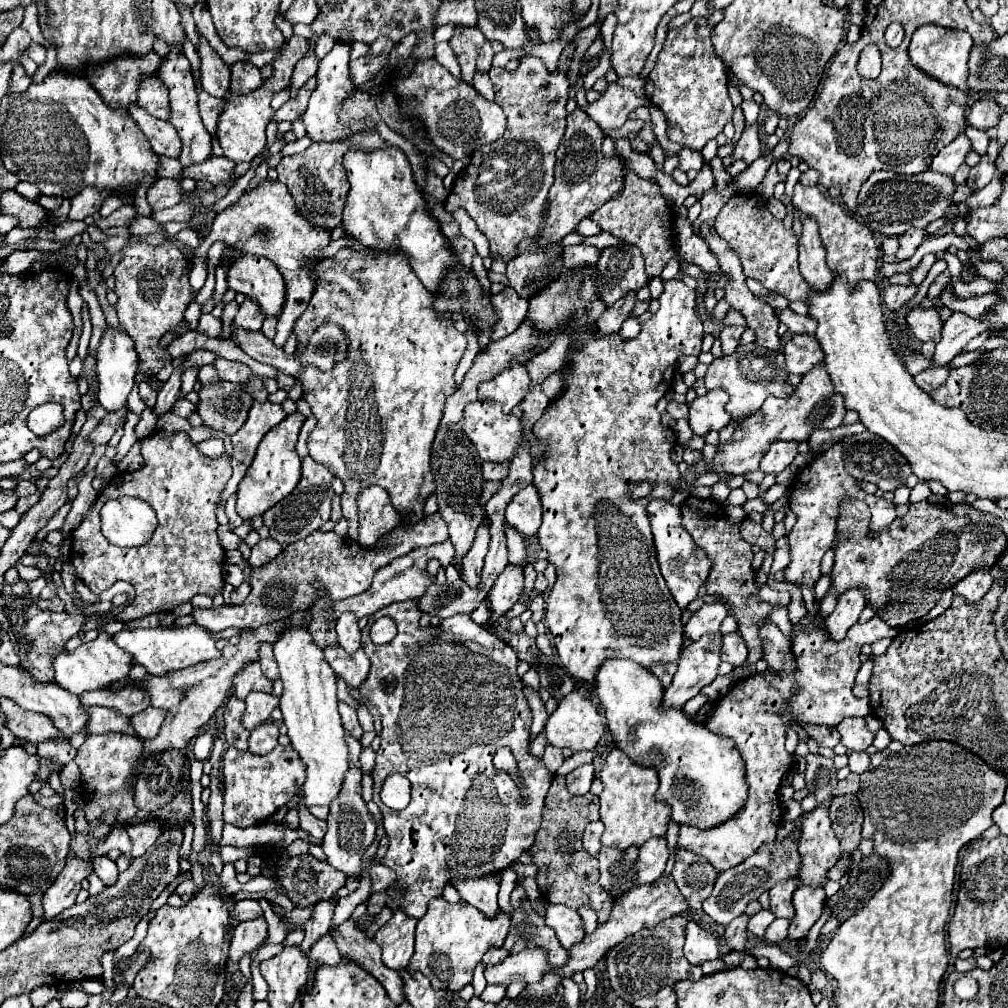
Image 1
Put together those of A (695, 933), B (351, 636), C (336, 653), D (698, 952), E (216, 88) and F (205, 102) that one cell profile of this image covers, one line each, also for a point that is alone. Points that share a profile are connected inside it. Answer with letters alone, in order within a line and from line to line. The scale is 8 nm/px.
A D
B
C
E
F

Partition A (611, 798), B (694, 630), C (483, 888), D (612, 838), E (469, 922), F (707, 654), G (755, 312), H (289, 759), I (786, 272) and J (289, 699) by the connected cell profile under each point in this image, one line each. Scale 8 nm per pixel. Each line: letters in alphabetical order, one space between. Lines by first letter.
A D
B
C
E
F
G
H
I
J

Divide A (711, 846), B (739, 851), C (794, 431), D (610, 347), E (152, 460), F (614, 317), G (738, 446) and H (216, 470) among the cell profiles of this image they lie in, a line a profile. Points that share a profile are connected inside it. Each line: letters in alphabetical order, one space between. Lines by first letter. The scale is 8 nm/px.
A B
C G
D
E H
F

